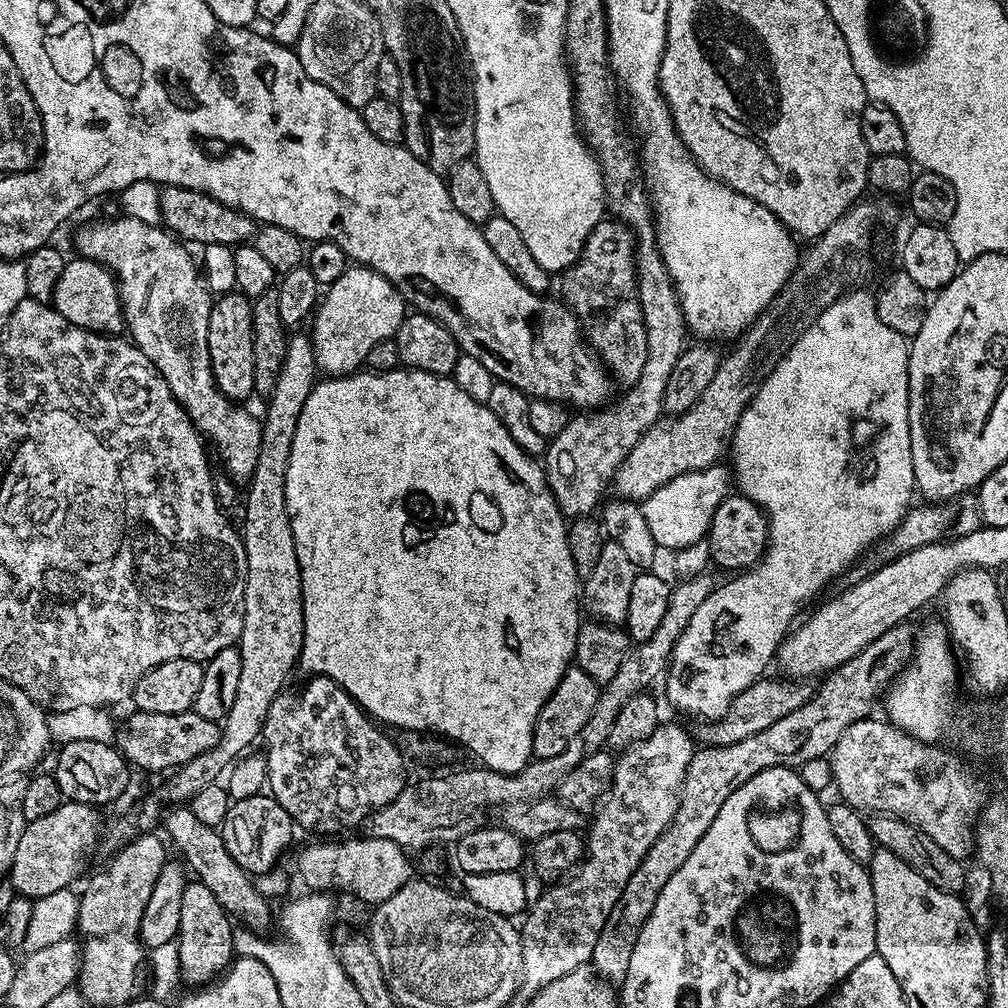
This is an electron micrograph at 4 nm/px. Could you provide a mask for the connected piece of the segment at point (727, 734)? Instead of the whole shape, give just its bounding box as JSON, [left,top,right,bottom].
[700,678,814,748]

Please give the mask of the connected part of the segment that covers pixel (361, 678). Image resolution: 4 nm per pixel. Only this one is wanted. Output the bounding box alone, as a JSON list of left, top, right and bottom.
[286,366,582,770]

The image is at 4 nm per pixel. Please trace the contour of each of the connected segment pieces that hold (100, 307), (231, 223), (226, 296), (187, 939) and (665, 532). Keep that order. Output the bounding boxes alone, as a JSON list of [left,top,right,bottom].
[[51,258,125,334],[160,184,258,246],[208,290,254,402],[175,882,234,986],[641,462,731,552]]

